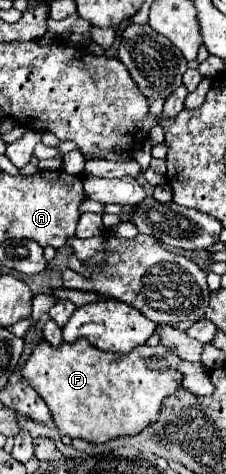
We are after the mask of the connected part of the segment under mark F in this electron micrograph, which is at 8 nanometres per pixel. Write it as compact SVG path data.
M84 338L72 344L64 342L58 348L50 346L46 340L40 340L24 362L24 366L20 368L20 372L28 380L28 384L38 392L38 396L48 404L52 420L62 434L98 444L118 436L138 434L144 426L148 426L148 422L154 422L156 414L160 412L162 400L174 394L180 386L180 362L180 358L176 358L170 350L164 350L162 346L138 346L130 354L114 354L94 348Z

